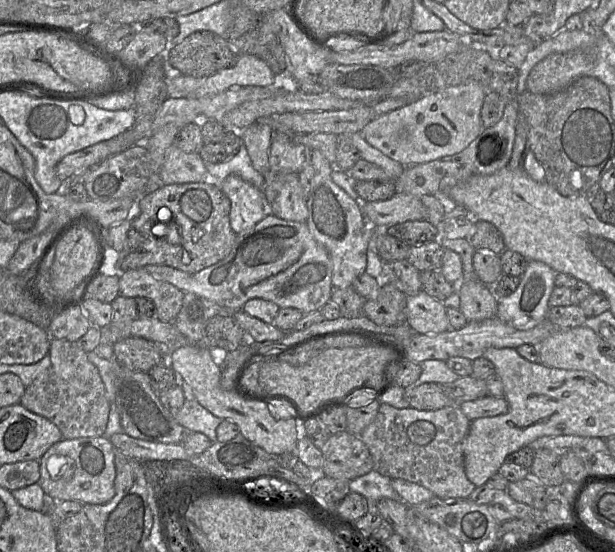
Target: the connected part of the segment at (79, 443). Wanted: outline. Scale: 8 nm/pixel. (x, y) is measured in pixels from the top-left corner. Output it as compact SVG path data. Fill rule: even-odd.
M107 437L63 438L39 460L39 484L56 501L75 500L82 504L105 504L115 494L115 448Z

